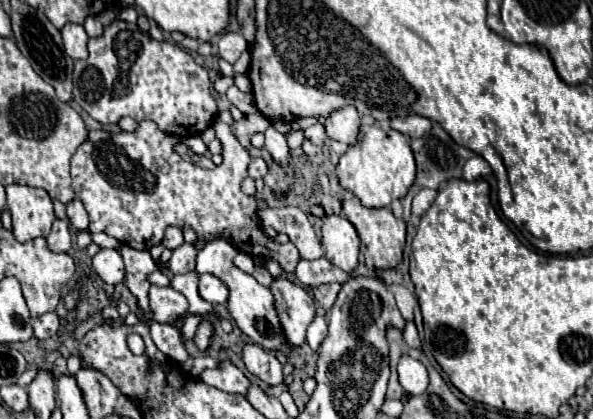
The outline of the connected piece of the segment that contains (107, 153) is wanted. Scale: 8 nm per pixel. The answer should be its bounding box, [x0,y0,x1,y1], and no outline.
[70,121,298,273]

